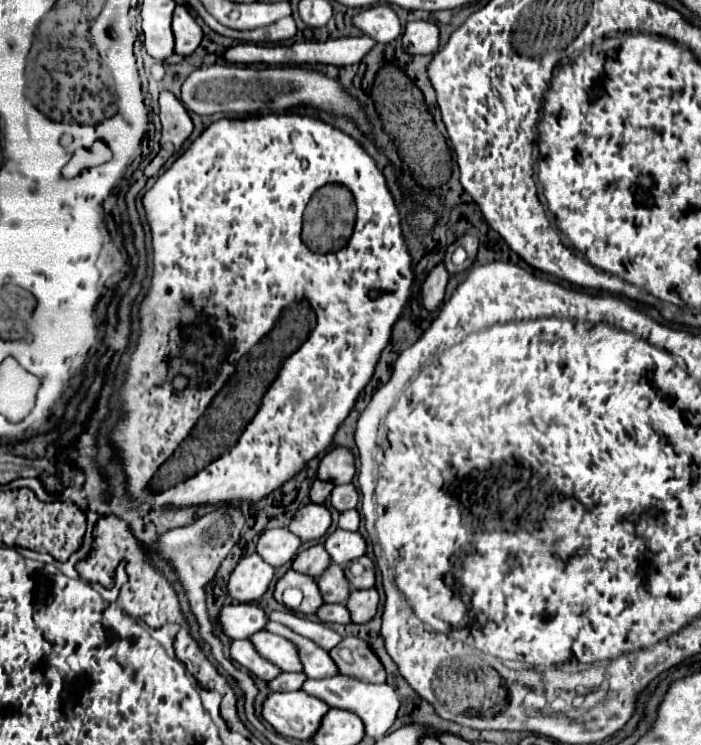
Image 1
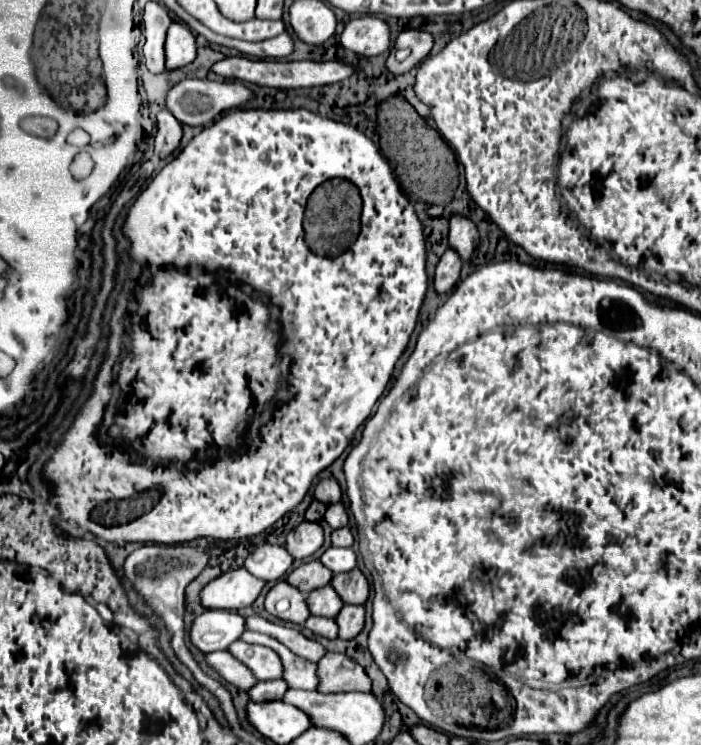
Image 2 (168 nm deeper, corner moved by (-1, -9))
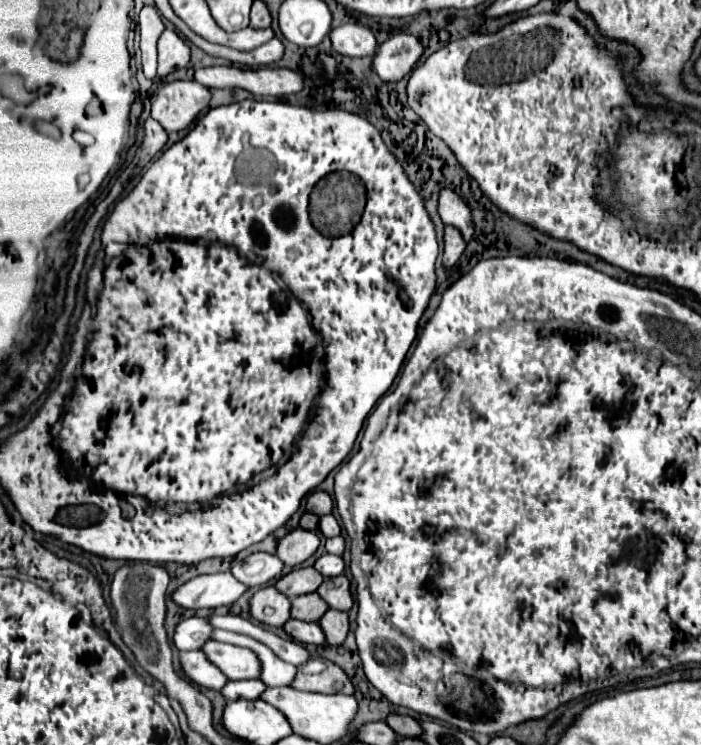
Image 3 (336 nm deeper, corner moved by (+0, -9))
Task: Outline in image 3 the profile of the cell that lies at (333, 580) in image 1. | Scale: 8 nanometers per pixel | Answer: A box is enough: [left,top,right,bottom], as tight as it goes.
[292,592,328,622]

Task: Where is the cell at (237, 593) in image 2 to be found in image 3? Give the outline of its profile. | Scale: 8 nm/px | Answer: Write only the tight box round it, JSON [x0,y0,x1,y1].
[174,572,248,610]

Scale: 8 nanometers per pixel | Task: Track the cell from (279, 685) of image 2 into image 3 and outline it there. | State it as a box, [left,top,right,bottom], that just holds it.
[220,680,268,700]

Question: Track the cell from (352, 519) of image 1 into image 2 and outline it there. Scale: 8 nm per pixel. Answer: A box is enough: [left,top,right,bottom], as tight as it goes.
[331,528,353,548]

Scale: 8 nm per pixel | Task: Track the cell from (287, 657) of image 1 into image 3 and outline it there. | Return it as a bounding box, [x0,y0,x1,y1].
[204,640,262,680]

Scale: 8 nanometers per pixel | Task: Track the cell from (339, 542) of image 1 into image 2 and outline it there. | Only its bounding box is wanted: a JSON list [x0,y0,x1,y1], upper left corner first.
[319,548,355,574]

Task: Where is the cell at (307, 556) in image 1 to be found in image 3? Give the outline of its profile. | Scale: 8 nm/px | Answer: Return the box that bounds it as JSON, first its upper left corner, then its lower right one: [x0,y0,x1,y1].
[274,566,324,598]

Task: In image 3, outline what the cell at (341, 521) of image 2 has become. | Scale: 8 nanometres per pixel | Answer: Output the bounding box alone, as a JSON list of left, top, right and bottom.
[320,514,340,538]

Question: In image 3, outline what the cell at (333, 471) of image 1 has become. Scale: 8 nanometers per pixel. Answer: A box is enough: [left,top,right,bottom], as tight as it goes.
[306,490,334,516]

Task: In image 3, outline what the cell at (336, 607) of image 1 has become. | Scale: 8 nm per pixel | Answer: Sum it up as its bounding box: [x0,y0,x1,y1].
[284,620,326,646]

